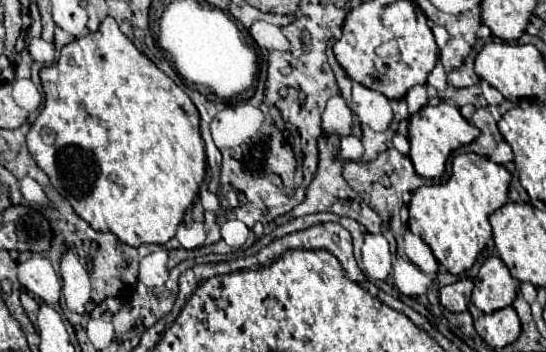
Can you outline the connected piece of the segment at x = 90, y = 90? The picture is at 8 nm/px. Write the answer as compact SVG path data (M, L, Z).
M105 17L95 33L89 33L85 37L67 43L61 49L61 57L53 65L41 69L41 85L45 91L45 107L27 133L29 153L35 159L35 163L47 173L51 185L73 205L75 213L81 219L85 219L93 229L111 231L113 235L117 235L119 241L131 247L139 247L141 243L167 243L171 237L175 237L177 225L183 221L185 211L193 205L193 199L199 191L199 183L203 181L203 173L205 173L205 147L199 135L199 111L191 103L189 95L161 69L157 69L155 63L147 59L127 35L123 35L123 31L119 29L113 17Z

